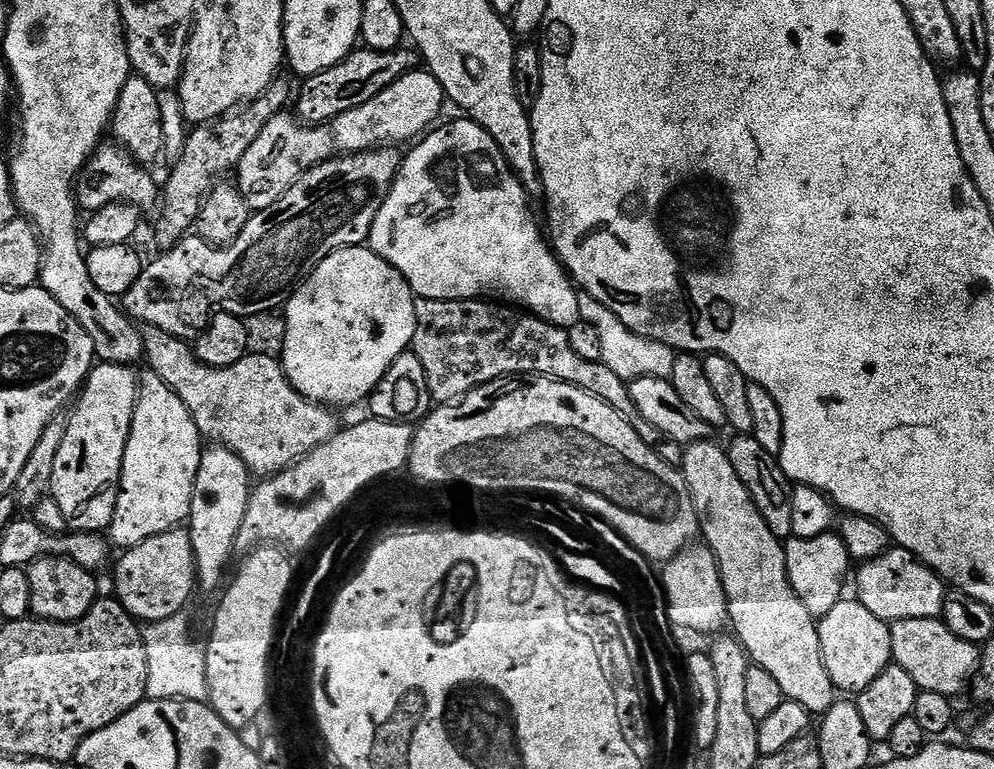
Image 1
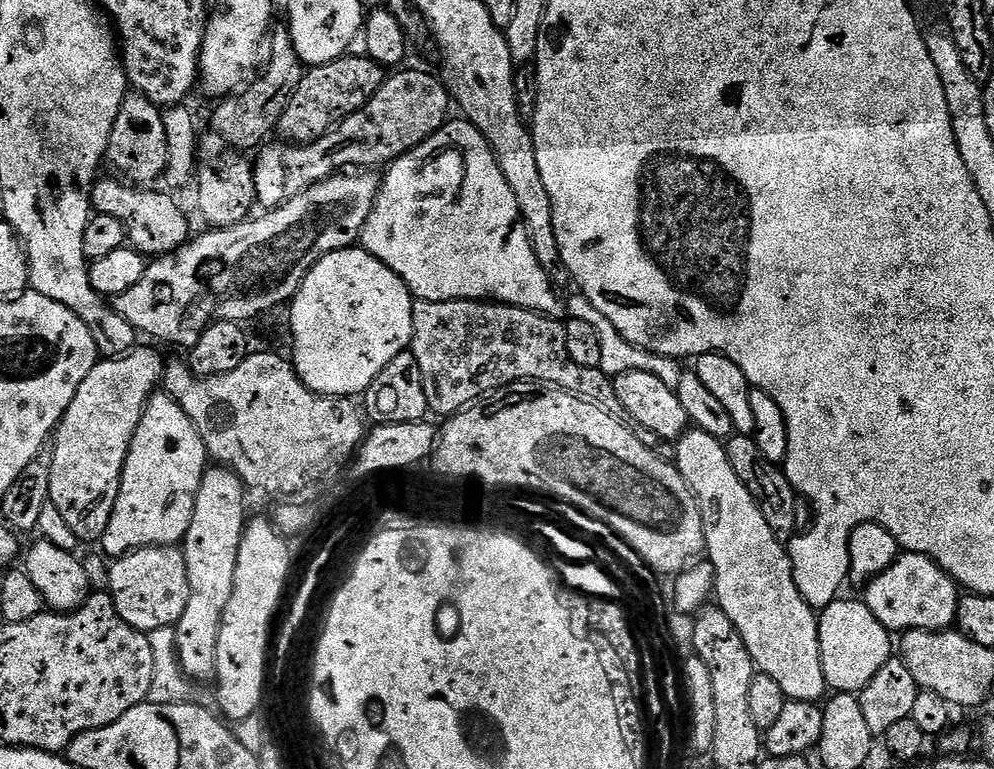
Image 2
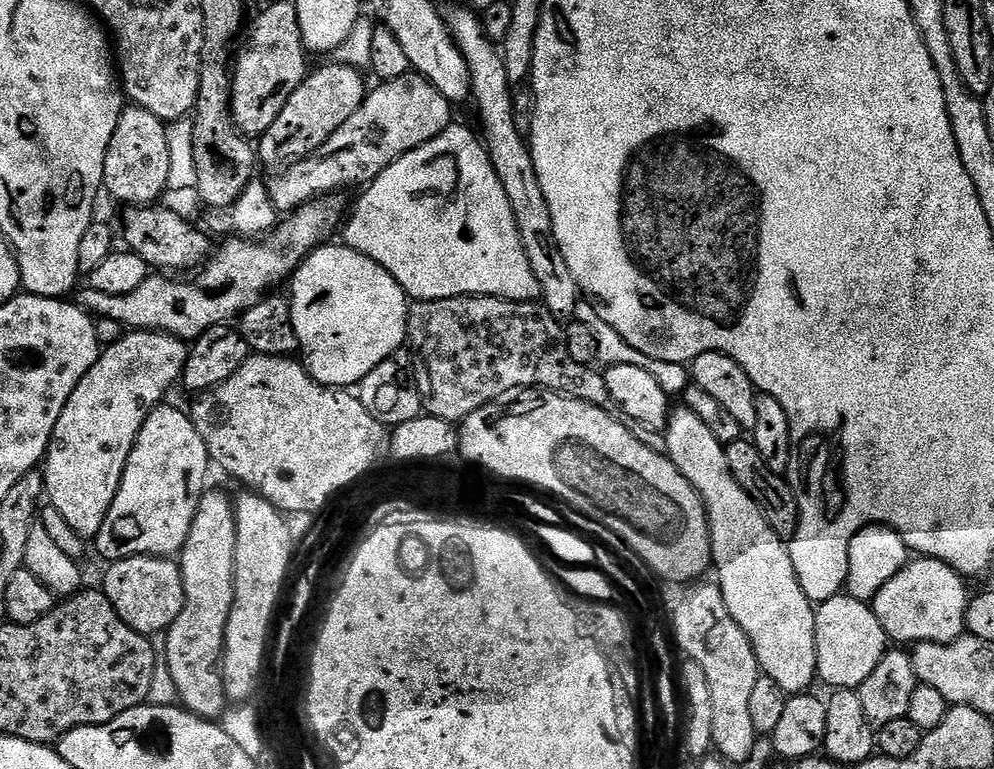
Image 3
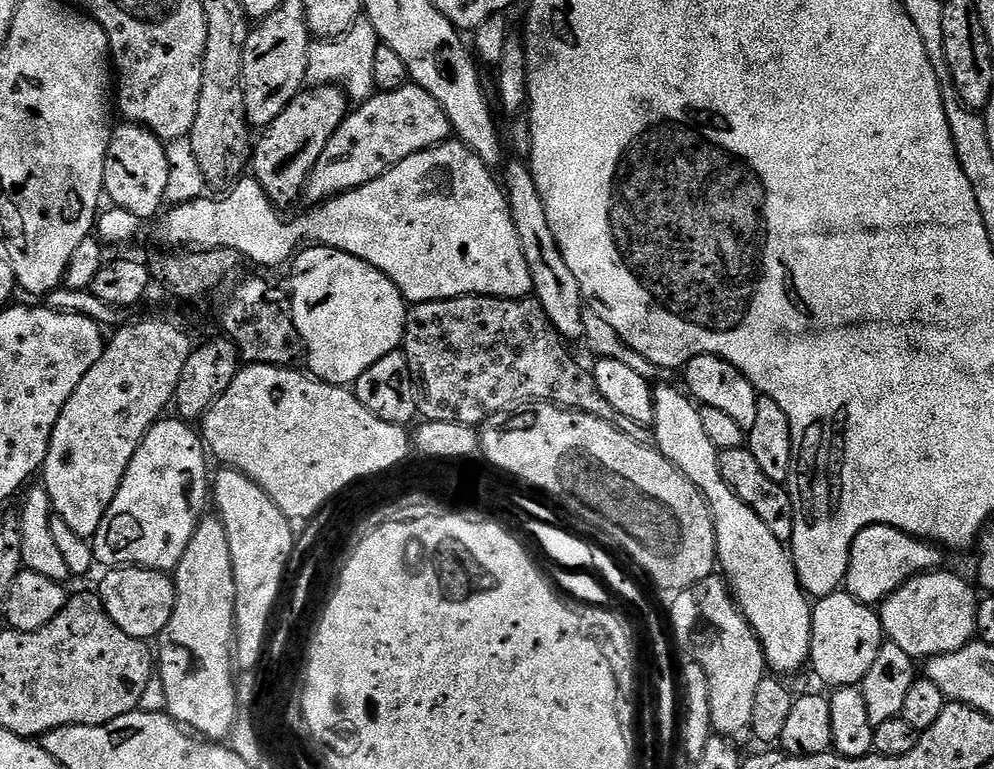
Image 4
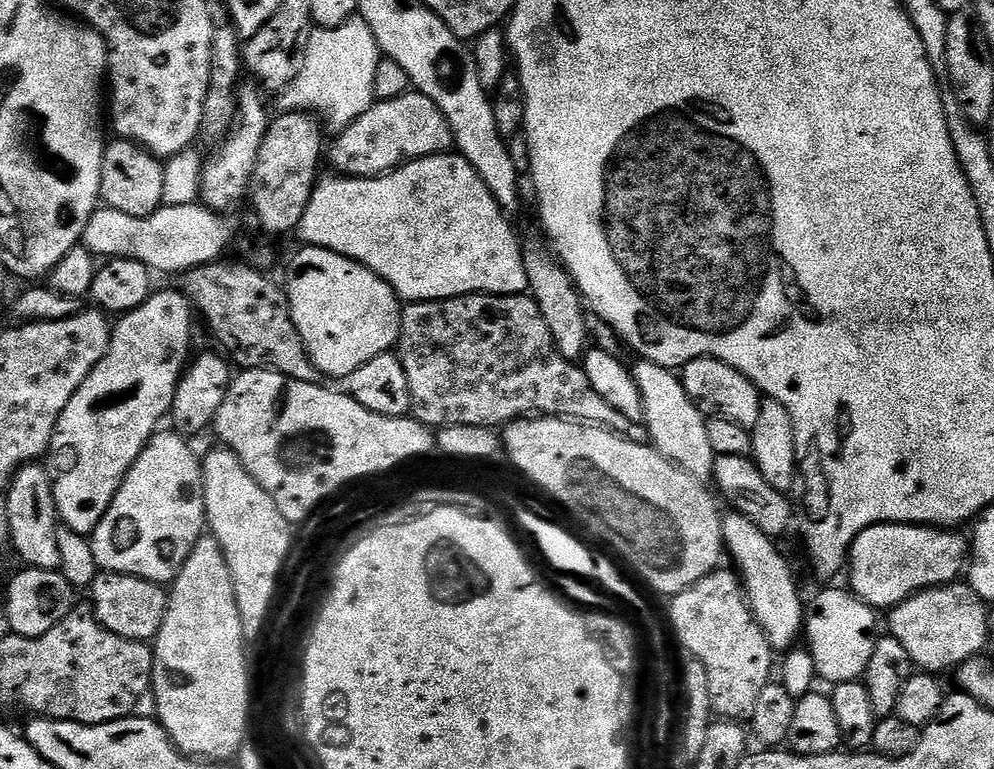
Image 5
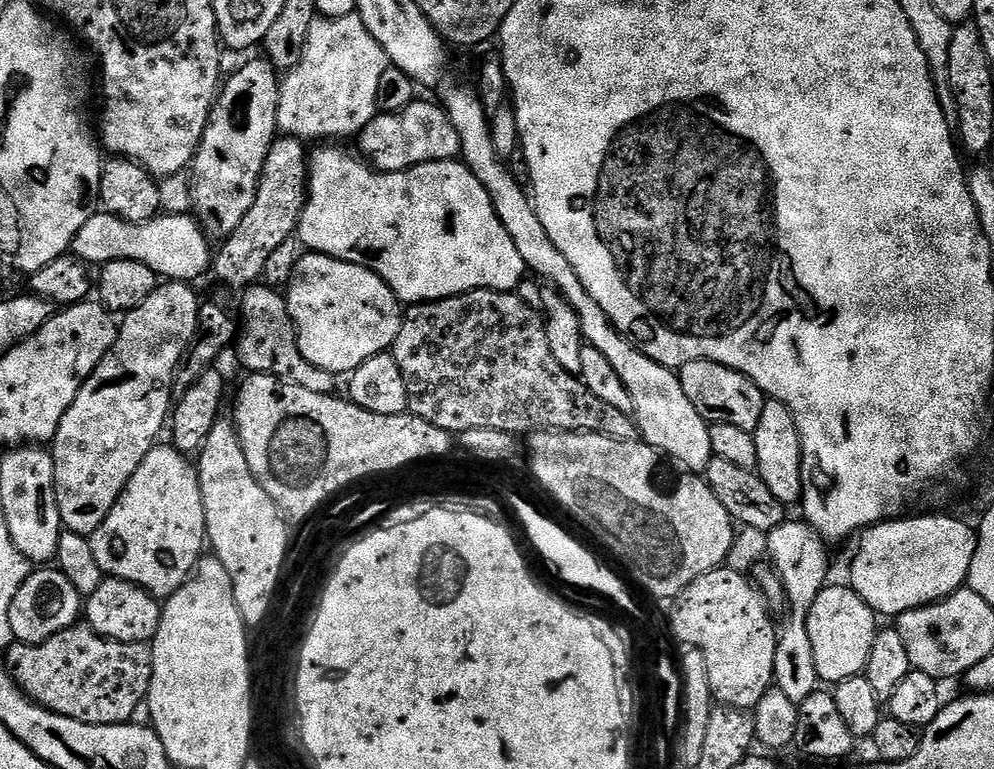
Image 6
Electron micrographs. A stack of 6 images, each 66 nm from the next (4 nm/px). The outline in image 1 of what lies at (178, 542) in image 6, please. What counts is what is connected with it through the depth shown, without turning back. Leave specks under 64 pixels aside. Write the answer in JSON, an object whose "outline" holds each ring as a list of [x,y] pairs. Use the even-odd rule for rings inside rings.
{"outline":[[[144,370],[144,373],[141,371],[130,438],[126,442],[124,465],[120,471],[120,493],[116,499],[112,524],[106,530],[115,547],[117,544],[120,550],[133,548],[146,542],[146,538],[154,538],[158,534],[181,527],[191,517],[201,451],[202,437],[194,418],[190,418],[190,410],[186,410],[186,402],[182,402],[182,398],[178,398],[178,394],[174,394],[174,390],[170,390],[170,386],[166,386],[162,378],[158,378],[158,374],[150,370]]]}

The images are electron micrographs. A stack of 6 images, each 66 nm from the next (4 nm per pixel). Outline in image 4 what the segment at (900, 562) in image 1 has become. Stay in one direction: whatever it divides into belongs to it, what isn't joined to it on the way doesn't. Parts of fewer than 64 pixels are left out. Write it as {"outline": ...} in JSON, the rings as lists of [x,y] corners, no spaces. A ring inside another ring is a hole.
{"outline":[[[935,570],[912,576],[900,588],[890,593],[879,605],[880,624],[884,635],[894,645],[906,650],[917,662],[927,662],[931,656],[950,654],[977,639],[977,589],[952,572]]]}

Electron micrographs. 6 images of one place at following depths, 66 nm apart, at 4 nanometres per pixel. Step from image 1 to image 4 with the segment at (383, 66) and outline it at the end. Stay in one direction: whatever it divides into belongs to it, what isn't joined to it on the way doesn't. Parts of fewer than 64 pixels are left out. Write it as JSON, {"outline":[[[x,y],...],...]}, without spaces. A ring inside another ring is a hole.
{"outline":[[[335,84],[312,86],[299,92],[290,106],[259,133],[252,149],[250,172],[277,209],[285,210],[303,197],[308,176],[318,158],[322,158],[326,142],[330,142],[334,130],[342,126],[349,111],[350,97],[343,88]]]}

